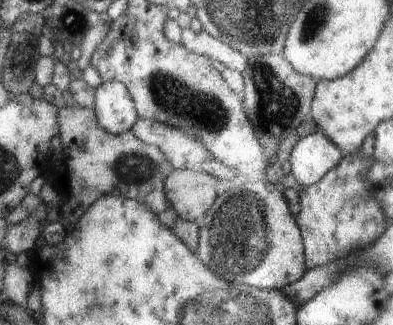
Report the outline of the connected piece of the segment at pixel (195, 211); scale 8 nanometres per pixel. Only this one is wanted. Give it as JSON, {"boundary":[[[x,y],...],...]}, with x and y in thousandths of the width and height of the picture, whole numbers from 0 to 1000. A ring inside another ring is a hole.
{"boundary":[[[450,517],[420,560],[420,600],[440,646],[466,671],[501,683],[547,622],[552,548],[494,529],[491,520]]]}

